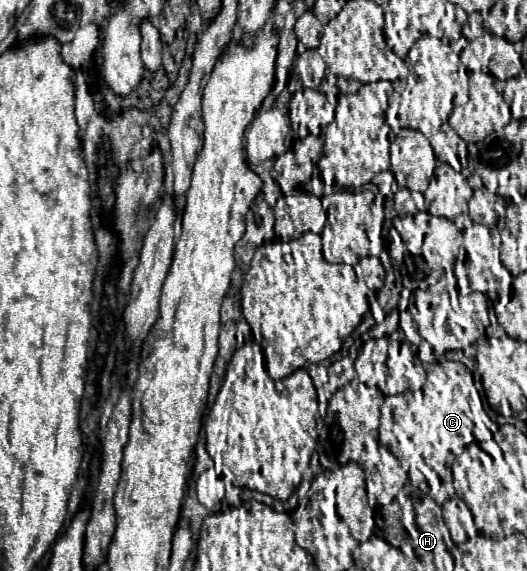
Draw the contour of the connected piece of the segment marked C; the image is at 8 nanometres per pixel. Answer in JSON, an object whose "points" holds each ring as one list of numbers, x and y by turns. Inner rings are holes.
{"points":[[446,360,445,367,441,363,433,363,427,371,427,381,420,391,406,391,402,394,386,396,381,407,381,427,379,427,379,441,399,459,401,467,409,473,409,483,431,497,437,505,455,497,453,491,453,475,451,465,455,457,469,445,469,443,487,441,493,438,492,431,486,423,493,423,489,418,483,401,476,389,472,373,461,363]]}

